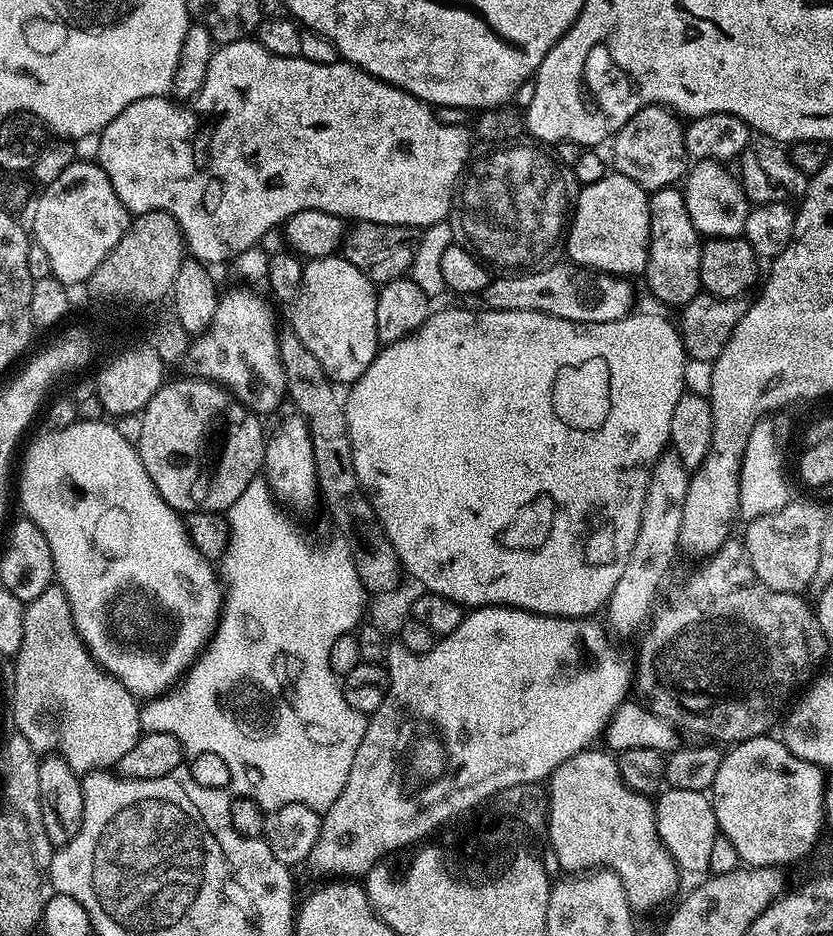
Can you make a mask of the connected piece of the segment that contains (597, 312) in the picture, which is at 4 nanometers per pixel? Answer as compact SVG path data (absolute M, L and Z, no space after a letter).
M571 262L541 266L535 270L524 270L519 274L500 274L489 279L487 286L478 293L483 307L488 310L534 310L545 312L558 318L573 320L579 324L597 324L598 322L614 322L629 315L633 311L632 284L633 281L621 276L611 276L608 272L593 272L579 267Z

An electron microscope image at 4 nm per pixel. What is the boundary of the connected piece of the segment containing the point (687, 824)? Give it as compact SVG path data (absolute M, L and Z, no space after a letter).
M668 788L655 797L656 833L660 836L664 849L672 855L677 869L688 872L709 871L708 863L712 860L712 851L718 841L718 829L712 801L703 792Z

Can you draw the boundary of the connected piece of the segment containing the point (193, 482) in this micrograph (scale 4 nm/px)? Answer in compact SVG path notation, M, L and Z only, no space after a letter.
M169 379L161 384L154 398L150 398L144 411L139 413L142 420L142 438L138 445L140 461L146 466L146 474L150 474L150 482L154 482L158 494L177 512L224 514L242 498L242 490L261 475L266 431L260 425L261 417L248 405L241 404L224 385L215 380L191 379Z

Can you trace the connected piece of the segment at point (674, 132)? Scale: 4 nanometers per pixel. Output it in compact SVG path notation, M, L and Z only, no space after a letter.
M647 104L634 114L634 118L630 118L630 122L626 122L626 126L616 131L610 144L611 167L618 174L638 182L638 186L649 193L679 185L690 168L690 160L684 150L684 129L685 125L677 113L658 104Z

